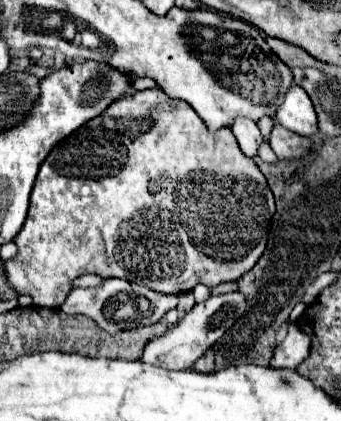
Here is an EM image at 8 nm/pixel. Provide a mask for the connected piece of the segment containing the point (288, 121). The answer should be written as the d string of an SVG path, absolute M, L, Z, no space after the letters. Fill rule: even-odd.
M291 84L283 104L277 108L275 120L299 136L309 136L317 132L317 116L313 104L305 90L301 90L301 86L297 84Z

